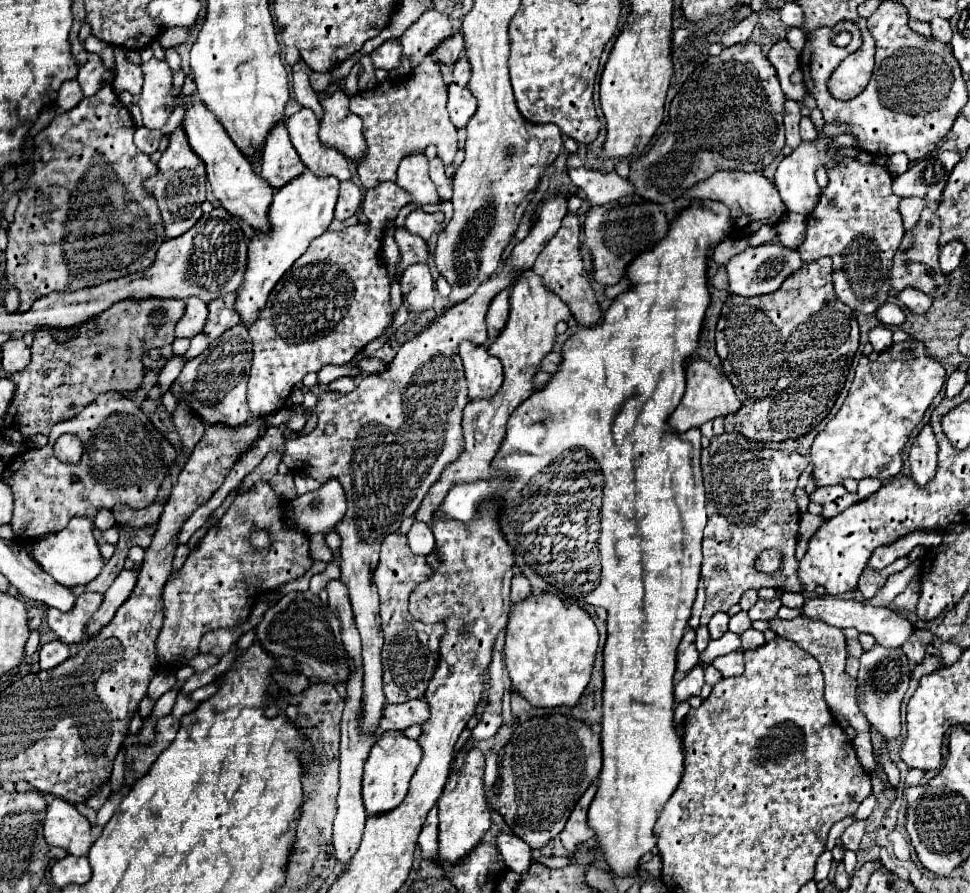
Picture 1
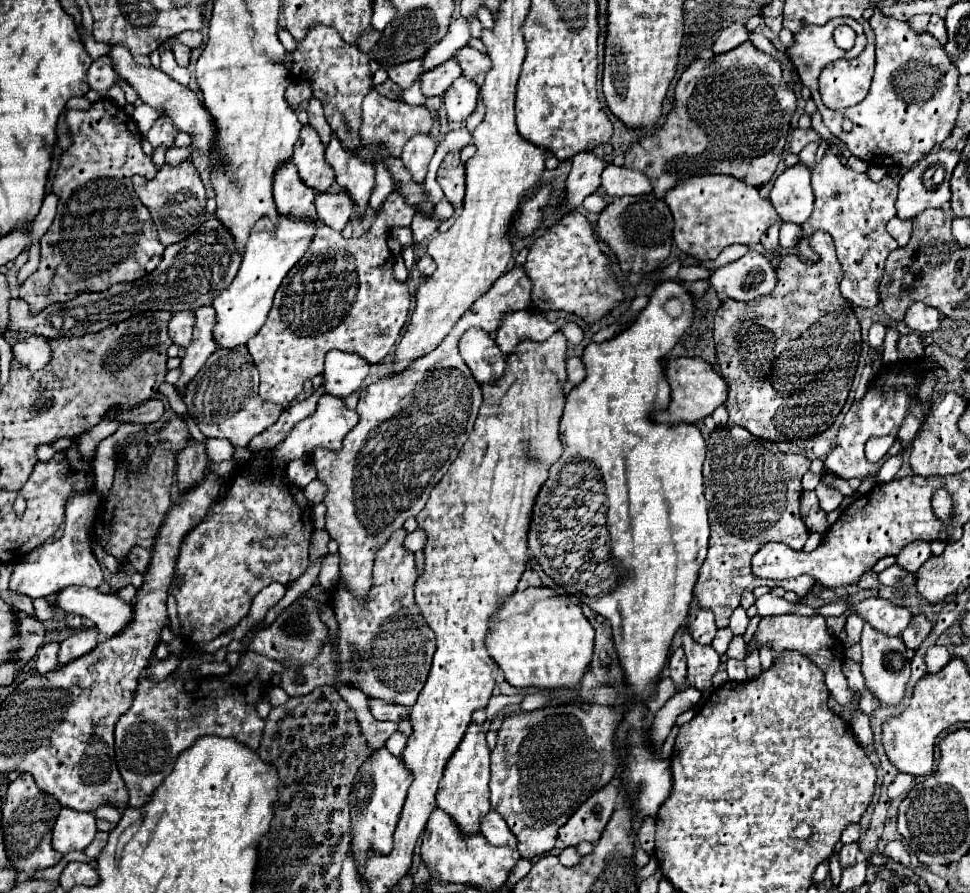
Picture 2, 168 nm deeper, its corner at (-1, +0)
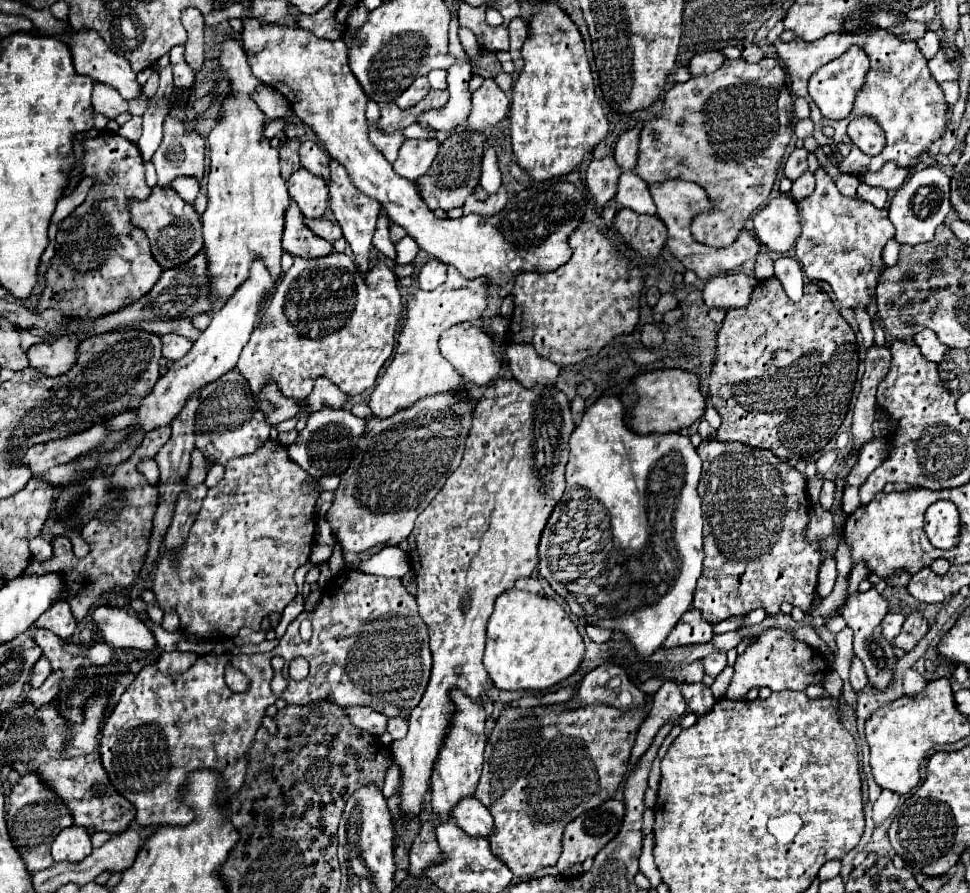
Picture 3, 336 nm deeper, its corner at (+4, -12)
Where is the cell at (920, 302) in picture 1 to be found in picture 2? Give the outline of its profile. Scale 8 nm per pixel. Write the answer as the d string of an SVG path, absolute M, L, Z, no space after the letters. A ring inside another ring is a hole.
M913 303L907 313L905 313L905 323L919 331L919 333L927 333L927 331L933 331L939 327L939 321L941 321L941 315L937 309L931 309L929 305L925 303Z

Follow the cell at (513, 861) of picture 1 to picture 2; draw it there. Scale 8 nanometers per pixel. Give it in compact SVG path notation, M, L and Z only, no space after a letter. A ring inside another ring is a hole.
M493 809L489 811L489 815L485 817L485 821L481 825L481 835L485 835L485 839L497 847L515 847L517 845L517 837L513 837L513 831L509 829L509 825Z

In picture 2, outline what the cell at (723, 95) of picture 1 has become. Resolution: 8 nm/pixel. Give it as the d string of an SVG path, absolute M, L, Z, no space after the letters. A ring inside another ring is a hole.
M745 41L729 53L715 55L713 59L697 59L685 69L675 87L675 105L667 115L663 127L659 127L653 137L641 141L645 151L639 151L639 143L633 143L633 147L625 153L625 167L645 173L653 185L655 197L661 199L679 181L709 173L733 175L749 185L759 187L767 183L777 169L783 147L787 143L795 107L795 93L785 85L777 59L759 51L751 41Z

